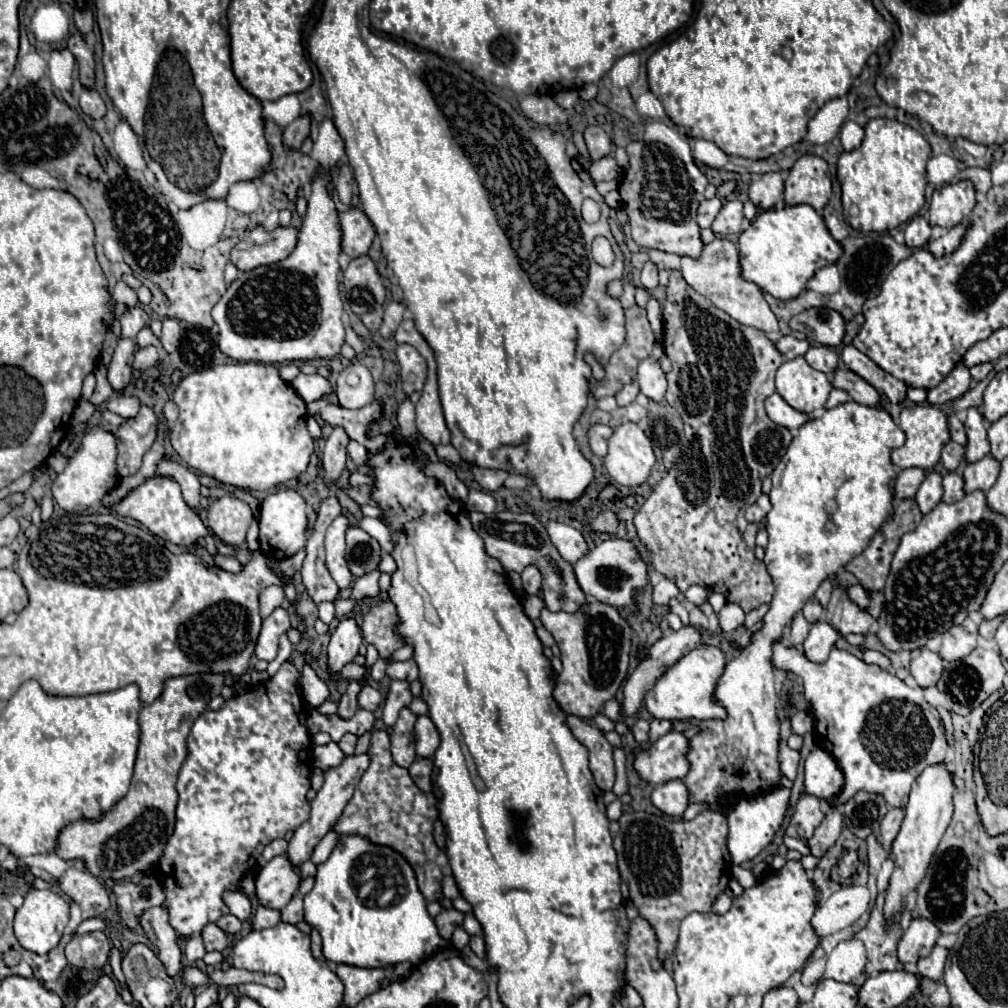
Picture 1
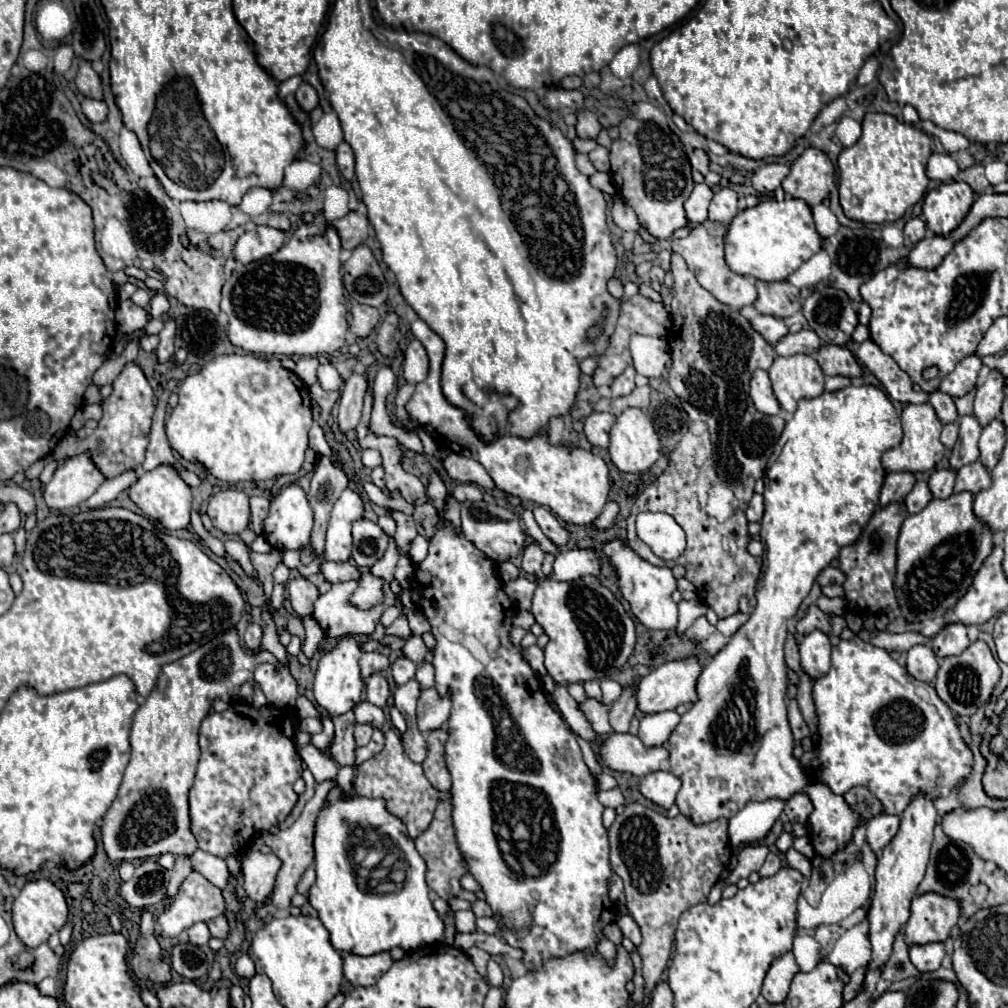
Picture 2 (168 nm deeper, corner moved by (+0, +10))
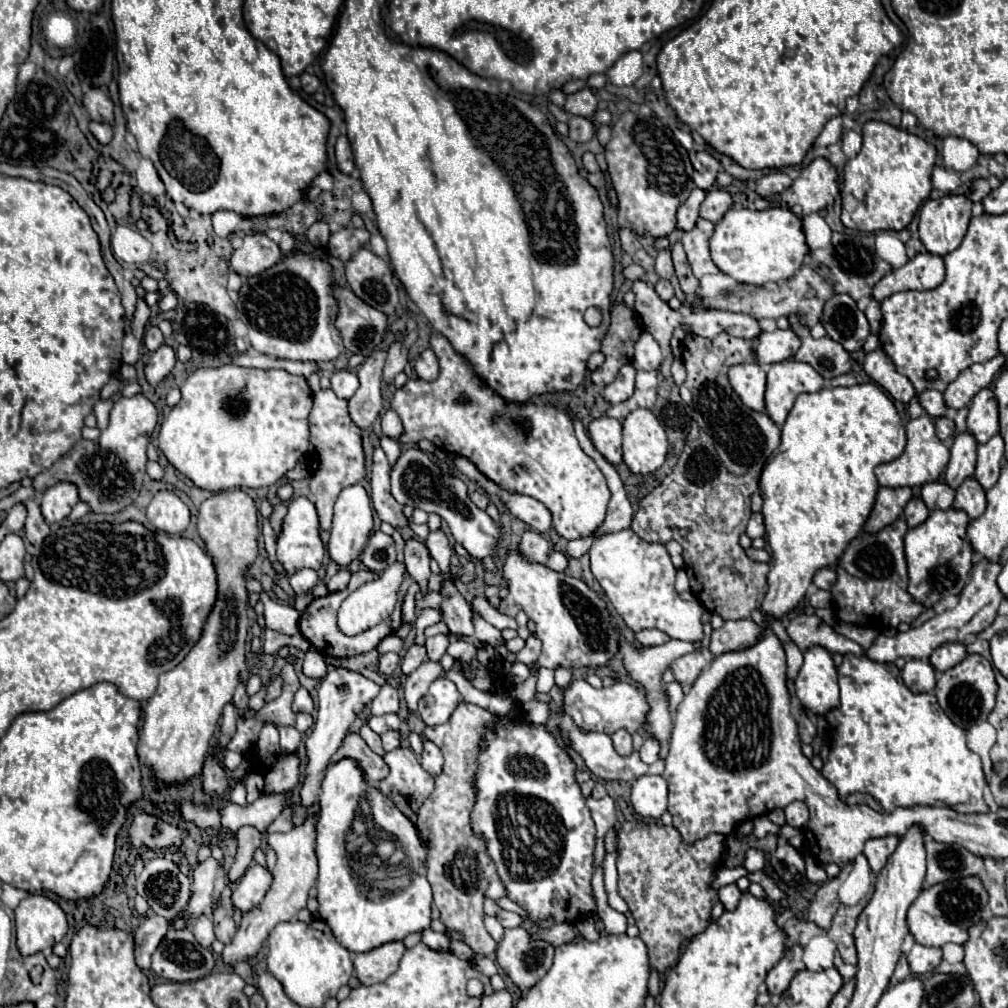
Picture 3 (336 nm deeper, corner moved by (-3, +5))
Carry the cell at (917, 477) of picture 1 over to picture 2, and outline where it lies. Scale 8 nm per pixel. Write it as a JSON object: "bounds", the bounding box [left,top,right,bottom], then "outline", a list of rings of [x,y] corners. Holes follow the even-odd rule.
{"bounds":[880,473,916,505],"outline":[[[888,473],[880,495],[880,505],[904,501],[904,497],[912,491],[914,483],[916,483],[914,473]]]}

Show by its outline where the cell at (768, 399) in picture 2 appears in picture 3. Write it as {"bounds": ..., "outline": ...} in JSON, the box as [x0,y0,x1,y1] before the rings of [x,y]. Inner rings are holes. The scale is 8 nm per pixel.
{"bounds":[729,362,765,412],"outline":[[[745,362],[739,366],[731,366],[729,382],[741,402],[757,412],[765,410],[765,370],[755,362]]]}

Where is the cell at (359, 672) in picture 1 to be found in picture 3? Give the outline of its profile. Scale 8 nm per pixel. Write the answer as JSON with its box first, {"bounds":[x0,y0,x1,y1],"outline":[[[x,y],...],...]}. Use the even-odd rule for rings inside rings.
{"bounds":[379,652,399,676],"outline":[[[387,652],[387,654],[383,654],[381,658],[379,658],[379,668],[381,668],[381,674],[385,674],[385,676],[393,676],[395,674],[395,670],[399,668],[399,654],[395,654],[395,652]]]}

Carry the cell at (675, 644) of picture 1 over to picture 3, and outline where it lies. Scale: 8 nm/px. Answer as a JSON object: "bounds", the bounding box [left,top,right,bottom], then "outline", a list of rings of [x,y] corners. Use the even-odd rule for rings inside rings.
{"bounds":[613,730,633,756],"outline":[[[617,730],[613,736],[613,746],[621,756],[629,756],[633,752],[633,744],[631,744],[631,734],[625,730]]]}

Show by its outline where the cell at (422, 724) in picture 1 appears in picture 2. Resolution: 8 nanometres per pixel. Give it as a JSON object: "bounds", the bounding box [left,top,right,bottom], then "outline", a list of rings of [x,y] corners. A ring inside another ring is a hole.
{"bounds":[418,687,450,733],"outline":[[[434,687],[424,689],[418,699],[418,729],[422,733],[444,729],[450,717],[450,697],[440,697]]]}

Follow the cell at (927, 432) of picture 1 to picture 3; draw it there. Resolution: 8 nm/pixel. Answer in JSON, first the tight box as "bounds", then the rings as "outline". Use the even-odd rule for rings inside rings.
{"bounds":[875,416,949,488],"outline":[[[929,416],[909,420],[905,430],[907,430],[907,448],[905,448],[905,452],[897,460],[881,464],[881,466],[875,468],[877,482],[883,488],[903,488],[903,486],[913,488],[913,486],[923,486],[927,482],[935,482],[935,480],[939,480],[939,476],[943,474],[943,470],[949,462],[949,448],[937,438],[935,426],[933,426]]]}

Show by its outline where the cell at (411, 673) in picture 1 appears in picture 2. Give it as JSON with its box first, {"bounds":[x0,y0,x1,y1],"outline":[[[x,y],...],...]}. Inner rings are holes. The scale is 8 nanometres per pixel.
{"bounds":[402,637,428,663],"outline":[[[410,637],[404,645],[402,645],[402,655],[404,657],[408,657],[412,663],[420,663],[424,657],[426,657],[426,653],[428,653],[428,649],[426,649],[426,645],[424,645],[424,641],[420,639],[420,637]]]}

